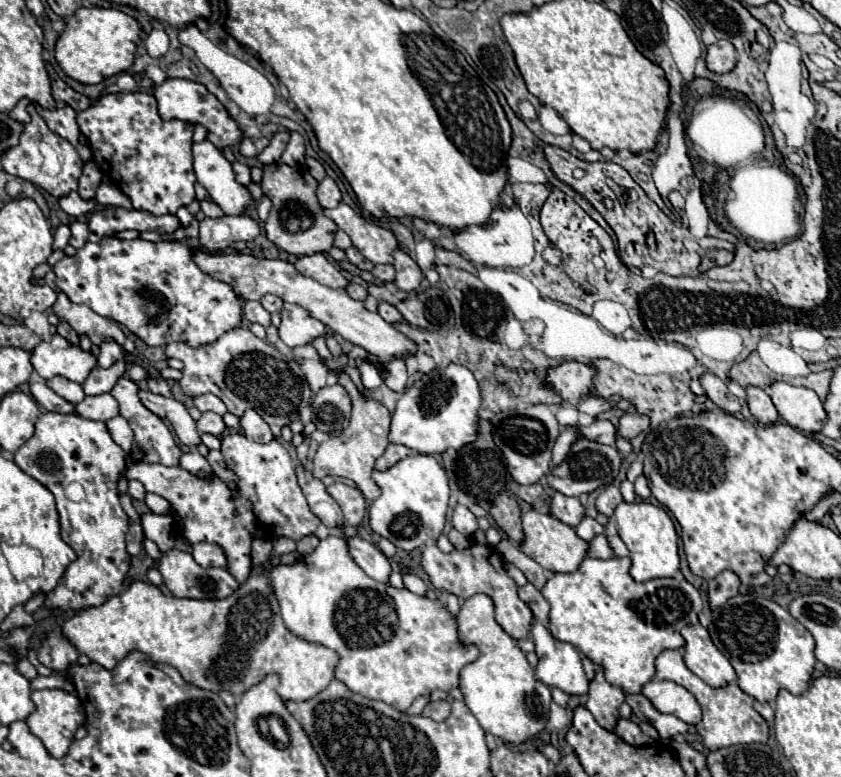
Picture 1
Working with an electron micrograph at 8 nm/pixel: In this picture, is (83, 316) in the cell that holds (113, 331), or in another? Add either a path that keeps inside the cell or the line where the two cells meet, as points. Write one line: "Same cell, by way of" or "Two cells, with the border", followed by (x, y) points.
Same cell, by way of (101, 322)

